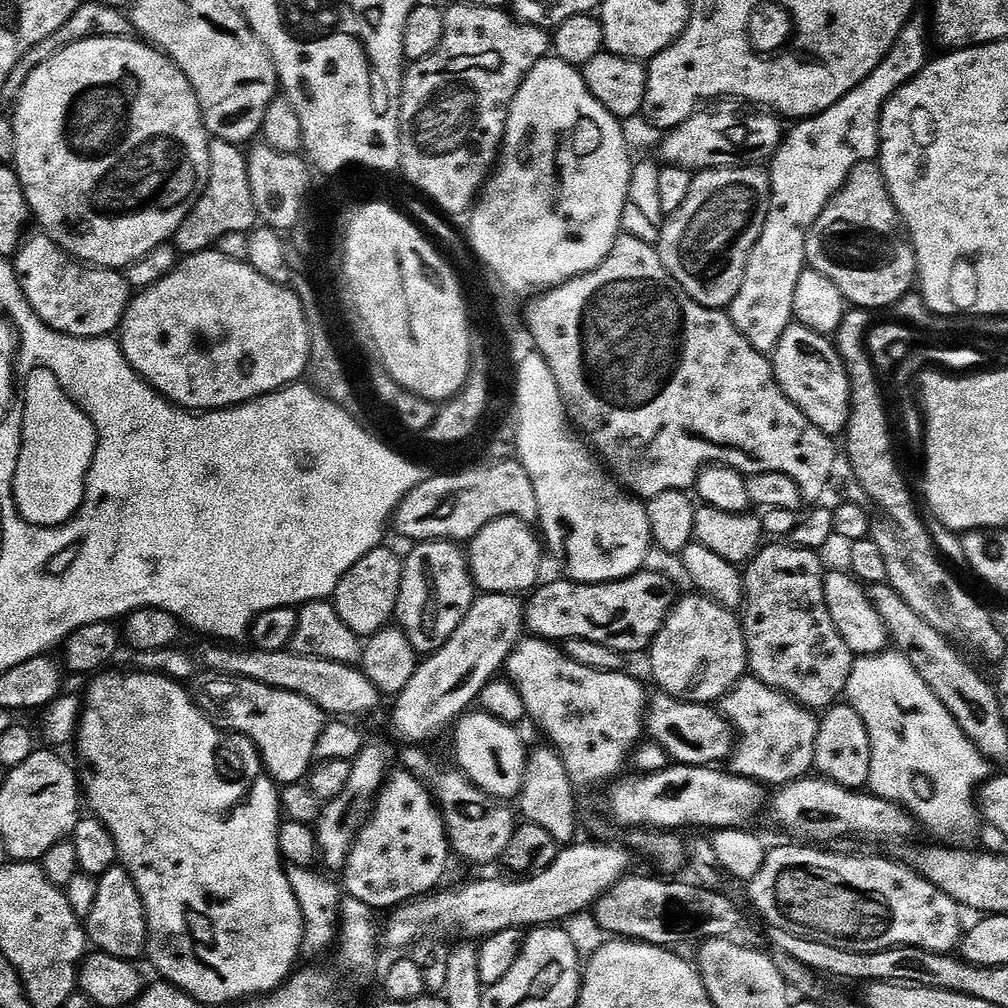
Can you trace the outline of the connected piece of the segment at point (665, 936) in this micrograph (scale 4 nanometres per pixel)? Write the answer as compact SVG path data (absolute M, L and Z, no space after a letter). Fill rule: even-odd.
M630 874L614 885L594 905L596 924L612 938L635 940L671 949L672 944L688 940L700 924L704 940L732 940L745 946L763 945L764 936L752 925L752 920L723 892L711 892L695 883L675 884L675 879L654 880Z

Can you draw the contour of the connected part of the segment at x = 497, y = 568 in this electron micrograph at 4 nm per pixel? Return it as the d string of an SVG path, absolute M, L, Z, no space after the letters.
M501 514L472 537L466 555L468 567L472 570L472 580L481 593L497 592L507 596L528 594L541 583L540 559L543 558L545 549L541 537L534 528L532 533L532 528L529 521L519 520L514 514Z

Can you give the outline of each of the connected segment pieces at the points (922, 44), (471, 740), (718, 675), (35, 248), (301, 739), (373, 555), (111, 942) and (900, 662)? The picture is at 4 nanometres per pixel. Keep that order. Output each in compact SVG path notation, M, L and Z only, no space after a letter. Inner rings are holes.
M909 22L898 34L894 46L878 62L878 66L865 80L854 90L850 90L834 106L817 116L807 117L795 125L796 129L785 135L780 149L770 161L770 179L772 181L772 193L768 203L766 222L762 226L762 234L754 246L754 250L748 259L748 265L742 278L742 290L738 290L738 298L734 298L730 315L734 326L759 352L771 354L775 352L782 334L793 323L794 317L794 290L798 290L798 278L806 271L806 238L808 231L814 226L814 222L826 210L840 187L848 181L848 176L854 170L854 166L867 164L877 159L880 150L880 115L884 113L884 103L907 81L913 80L924 65L929 63L928 40L929 29L917 22Z
M472 710L460 717L455 725L456 760L461 772L488 796L501 802L512 802L524 787L526 748L524 740L513 725L494 718L483 710Z
M681 595L665 618L661 630L652 638L652 676L661 693L673 696L675 700L685 700L691 704L715 705L723 701L724 695L748 672L748 651L744 641L744 625L741 617L733 609L724 608L709 596Z
M47 234L29 235L14 257L16 277L34 314L54 330L81 340L108 338L119 329L130 303L127 275L89 266L64 251Z
M237 679L235 682L220 683L224 684L209 686L208 696L212 700L221 700L224 703L221 718L234 731L252 740L251 747L260 753L265 773L280 786L301 783L309 775L316 760L318 738L326 723L325 713L314 706L314 702L298 694L274 690L253 680Z
M381 546L370 550L338 582L334 593L334 603L338 610L338 618L354 630L361 638L367 638L378 634L383 628L393 623L396 615L396 603L402 586L402 570L404 561L401 553L394 549Z
M117 866L99 877L98 899L94 910L86 917L88 939L99 951L114 958L133 962L145 955L148 946L148 916L144 912L144 903L134 886L132 877L123 866Z
M885 650L879 656L859 657L858 664L868 668L876 681L871 684L864 680L860 684L859 675L848 680L847 699L852 709L866 722L870 734L870 778L868 788L871 795L880 796L891 804L903 808L917 825L929 828L936 836L953 836L960 840L976 828L978 817L978 789L989 779L990 761L966 738L966 734L954 722L950 710L938 702L938 698L918 678L918 670L910 666L908 659L898 650Z

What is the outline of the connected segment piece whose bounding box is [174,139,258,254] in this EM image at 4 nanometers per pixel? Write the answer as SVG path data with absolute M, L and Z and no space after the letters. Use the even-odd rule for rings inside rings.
M213 139L210 143L208 185L192 212L176 231L174 243L181 253L206 252L219 245L226 234L251 233L257 227L256 203L248 173L248 157L237 145ZM241 152L241 153L240 153Z

